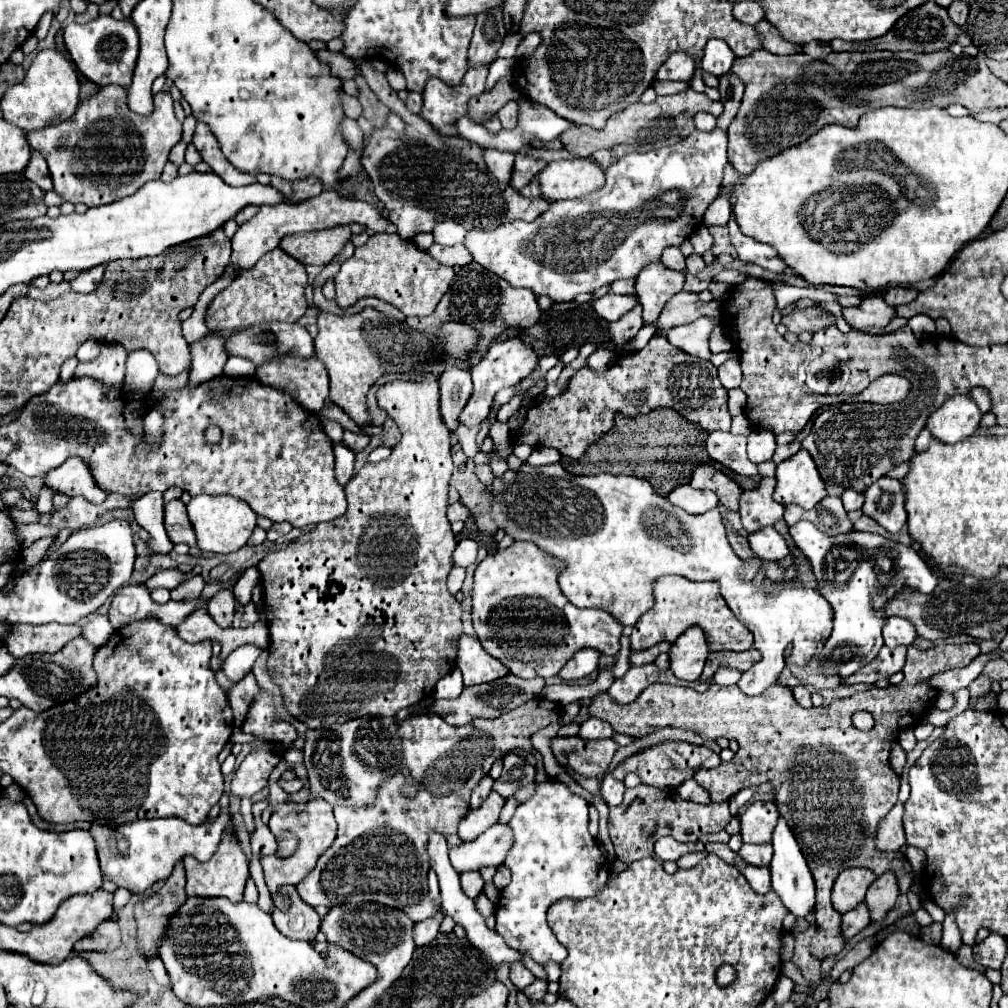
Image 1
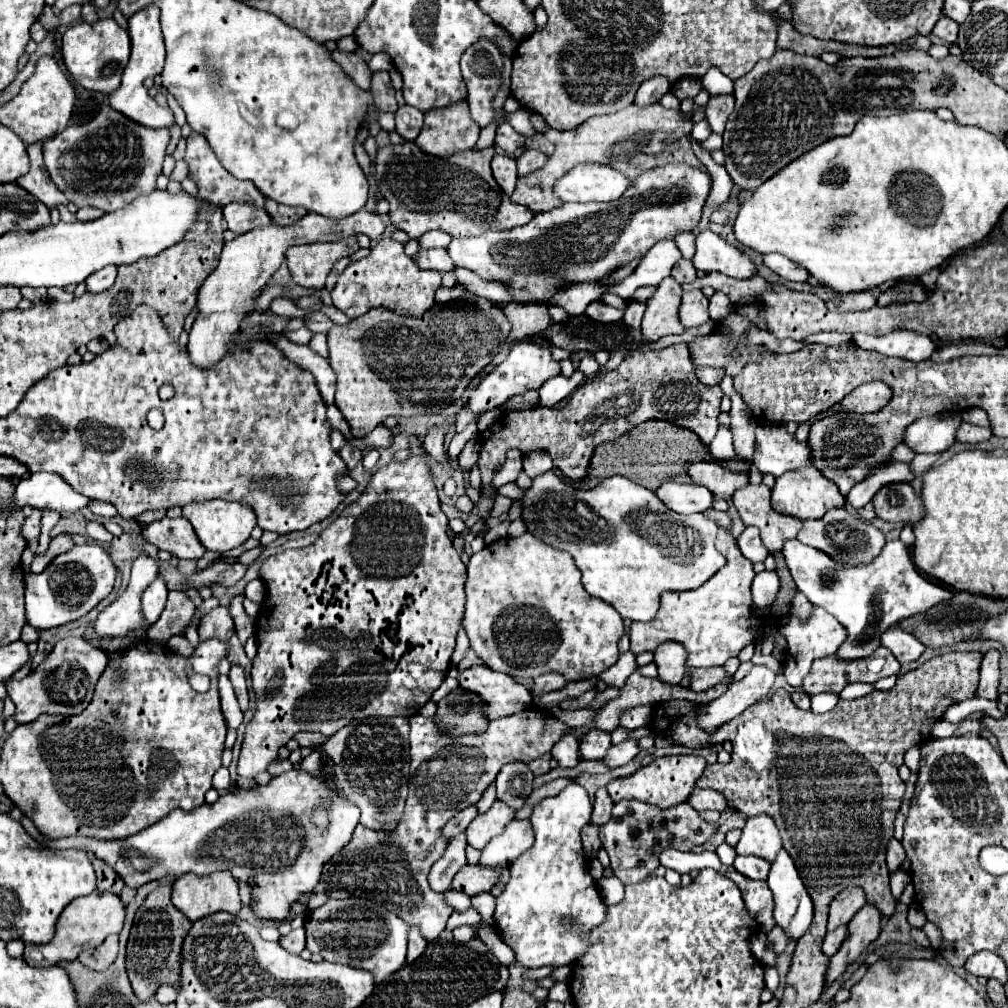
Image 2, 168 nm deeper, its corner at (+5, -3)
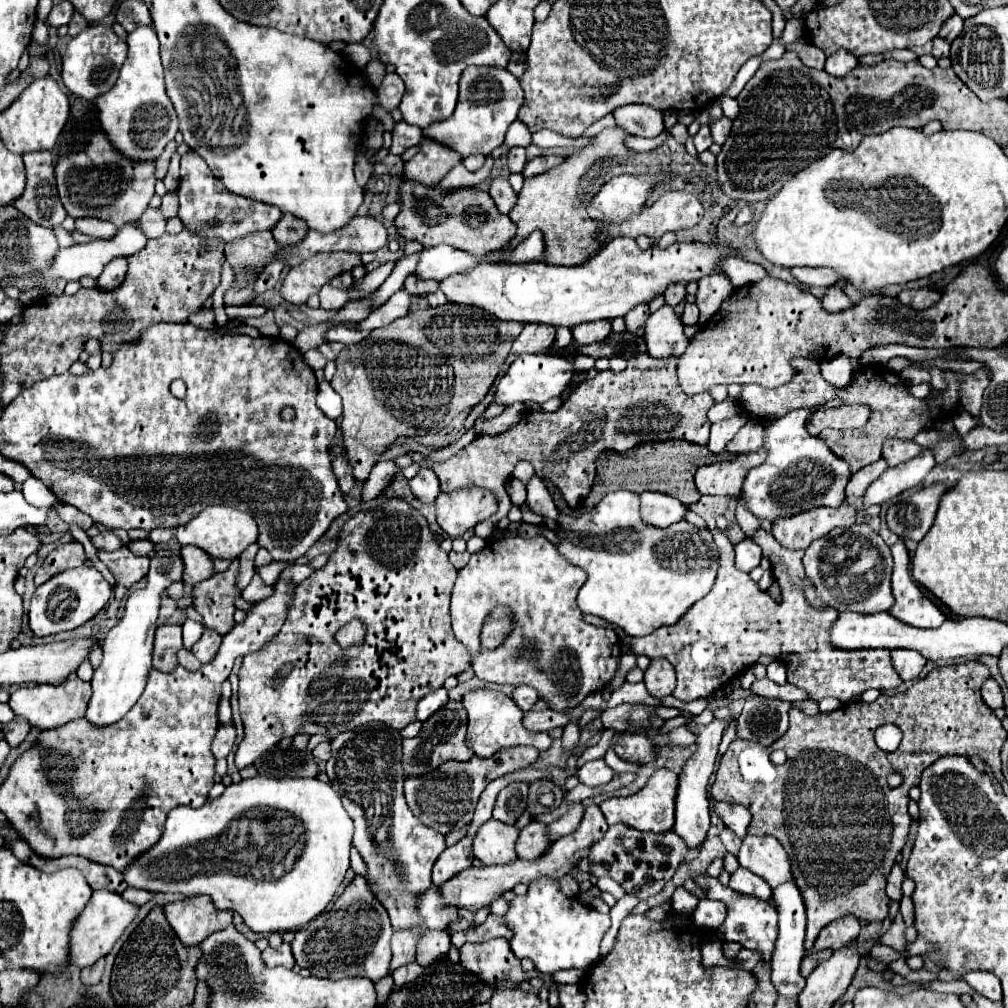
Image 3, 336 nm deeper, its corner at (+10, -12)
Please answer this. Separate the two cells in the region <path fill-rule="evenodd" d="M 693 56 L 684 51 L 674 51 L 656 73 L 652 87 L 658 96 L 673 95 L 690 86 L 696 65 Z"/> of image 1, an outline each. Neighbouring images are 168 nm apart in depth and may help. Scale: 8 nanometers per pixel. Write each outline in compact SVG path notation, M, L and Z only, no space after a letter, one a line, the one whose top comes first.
M674 51L657 71L656 80L690 83L697 64L689 53Z
M659 81L653 82L652 87L655 89L655 93L658 96L673 95L677 92L684 91L688 89L690 83L683 83L678 81Z

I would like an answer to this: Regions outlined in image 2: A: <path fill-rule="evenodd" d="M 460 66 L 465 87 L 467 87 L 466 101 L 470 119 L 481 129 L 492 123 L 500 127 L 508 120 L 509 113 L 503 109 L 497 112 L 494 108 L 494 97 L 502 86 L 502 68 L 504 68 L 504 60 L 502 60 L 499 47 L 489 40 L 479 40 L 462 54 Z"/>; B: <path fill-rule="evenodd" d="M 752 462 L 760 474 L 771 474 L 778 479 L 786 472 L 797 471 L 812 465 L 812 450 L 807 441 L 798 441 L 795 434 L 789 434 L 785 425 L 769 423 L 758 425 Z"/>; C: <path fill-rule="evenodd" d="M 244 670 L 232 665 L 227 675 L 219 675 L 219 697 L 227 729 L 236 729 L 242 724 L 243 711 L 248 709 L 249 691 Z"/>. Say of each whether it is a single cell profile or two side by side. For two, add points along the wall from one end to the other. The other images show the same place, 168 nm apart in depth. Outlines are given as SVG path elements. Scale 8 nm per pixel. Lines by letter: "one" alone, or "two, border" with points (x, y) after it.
A: one
B: one
C: two, border (227, 674), (238, 704), (243, 710)

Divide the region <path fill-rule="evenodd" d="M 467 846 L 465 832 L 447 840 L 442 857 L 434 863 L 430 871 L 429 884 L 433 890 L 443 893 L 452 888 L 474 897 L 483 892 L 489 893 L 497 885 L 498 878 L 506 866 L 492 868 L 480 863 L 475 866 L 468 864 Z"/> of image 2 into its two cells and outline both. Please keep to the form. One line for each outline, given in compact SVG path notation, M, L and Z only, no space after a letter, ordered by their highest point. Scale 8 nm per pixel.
M465 832L447 840L447 846L442 857L434 863L430 875L429 884L433 890L439 893L447 892L451 888L454 875L463 868L466 861L466 847L468 846Z
M465 864L458 870L452 880L451 888L456 891L465 892L468 896L474 897L483 892L489 893L497 885L500 874L505 865L497 867Z

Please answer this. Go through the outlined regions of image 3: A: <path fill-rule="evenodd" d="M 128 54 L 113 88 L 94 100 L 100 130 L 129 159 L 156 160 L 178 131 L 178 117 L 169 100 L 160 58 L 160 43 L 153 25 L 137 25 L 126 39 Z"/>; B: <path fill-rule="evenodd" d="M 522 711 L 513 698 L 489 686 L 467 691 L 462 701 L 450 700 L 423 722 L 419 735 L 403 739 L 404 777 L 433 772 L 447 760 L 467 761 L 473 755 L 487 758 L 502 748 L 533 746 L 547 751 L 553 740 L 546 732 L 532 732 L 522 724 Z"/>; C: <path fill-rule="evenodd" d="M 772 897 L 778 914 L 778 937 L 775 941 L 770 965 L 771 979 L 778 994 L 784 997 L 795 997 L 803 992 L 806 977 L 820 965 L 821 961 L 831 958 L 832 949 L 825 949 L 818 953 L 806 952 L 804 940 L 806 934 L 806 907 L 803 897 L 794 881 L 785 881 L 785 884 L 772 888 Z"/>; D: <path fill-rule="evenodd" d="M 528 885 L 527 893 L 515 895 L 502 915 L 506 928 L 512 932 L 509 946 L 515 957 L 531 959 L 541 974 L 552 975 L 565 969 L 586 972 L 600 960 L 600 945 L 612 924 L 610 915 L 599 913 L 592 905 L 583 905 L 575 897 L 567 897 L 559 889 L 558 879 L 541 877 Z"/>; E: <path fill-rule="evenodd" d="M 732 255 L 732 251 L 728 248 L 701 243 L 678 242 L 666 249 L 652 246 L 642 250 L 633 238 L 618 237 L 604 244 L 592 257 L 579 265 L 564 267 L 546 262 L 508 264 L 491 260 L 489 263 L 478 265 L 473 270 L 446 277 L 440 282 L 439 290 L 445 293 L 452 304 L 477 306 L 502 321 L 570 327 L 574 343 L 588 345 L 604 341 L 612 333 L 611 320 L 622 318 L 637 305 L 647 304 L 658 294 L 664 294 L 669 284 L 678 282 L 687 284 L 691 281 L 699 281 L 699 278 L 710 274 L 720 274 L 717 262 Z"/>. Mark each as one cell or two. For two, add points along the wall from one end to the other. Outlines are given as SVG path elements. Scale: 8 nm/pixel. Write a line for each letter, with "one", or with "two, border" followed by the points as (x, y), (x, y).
A: one
B: two, border (462, 701), (461, 704), (467, 717), (465, 743), (474, 753)
C: two, border (807, 953), (799, 965), (800, 974), (805, 977)
D: one
E: two, border (610, 320), (600, 319), (581, 322), (571, 328)

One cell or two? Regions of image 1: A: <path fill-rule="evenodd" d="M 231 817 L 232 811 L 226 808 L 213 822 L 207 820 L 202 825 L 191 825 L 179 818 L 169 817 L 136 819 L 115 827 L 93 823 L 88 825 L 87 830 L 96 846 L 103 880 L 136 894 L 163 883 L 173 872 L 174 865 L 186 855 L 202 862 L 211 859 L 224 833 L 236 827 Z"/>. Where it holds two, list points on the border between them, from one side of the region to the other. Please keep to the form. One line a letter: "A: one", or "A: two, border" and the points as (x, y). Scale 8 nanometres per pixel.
A: one

